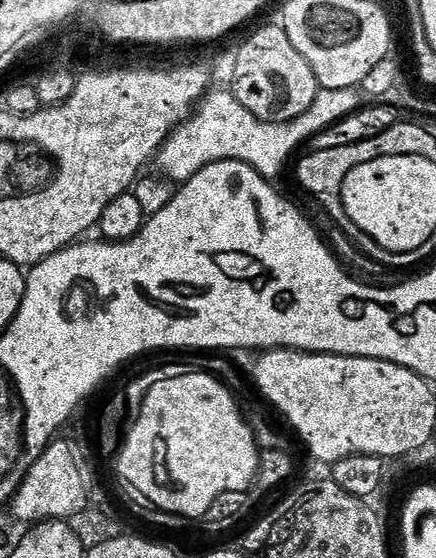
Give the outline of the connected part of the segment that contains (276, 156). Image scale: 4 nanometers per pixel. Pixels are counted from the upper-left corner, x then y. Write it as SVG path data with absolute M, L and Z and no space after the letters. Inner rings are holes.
M356 88L323 89L316 95L311 106L298 118L281 124L267 124L254 118L254 114L246 110L246 106L242 106L234 99L231 91L209 91L196 105L192 115L181 122L160 147L159 171L169 180L183 182L214 162L237 160L248 164L265 180L275 181L274 178L283 170L284 163L297 155L296 147L299 144L307 145L319 132L326 130L334 122L346 118L351 112L359 110L362 100L358 93Z

